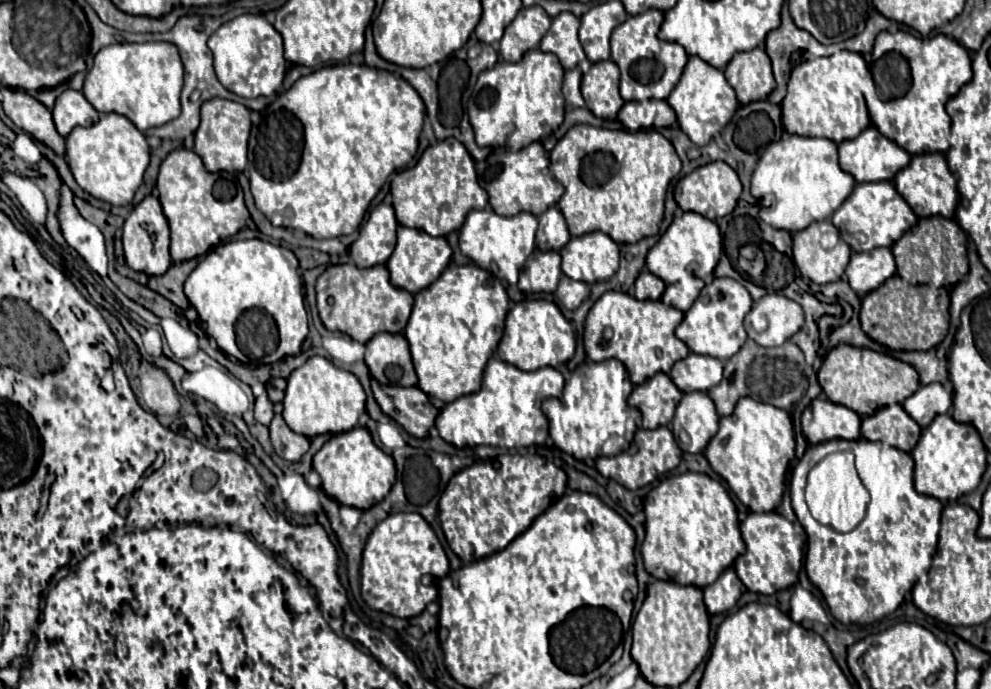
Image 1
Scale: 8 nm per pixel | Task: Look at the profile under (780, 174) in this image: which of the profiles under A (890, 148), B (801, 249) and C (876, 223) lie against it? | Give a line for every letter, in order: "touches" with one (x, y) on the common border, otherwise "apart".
A: touches (841, 167)
B: touches (811, 223)
C: touches (844, 201)

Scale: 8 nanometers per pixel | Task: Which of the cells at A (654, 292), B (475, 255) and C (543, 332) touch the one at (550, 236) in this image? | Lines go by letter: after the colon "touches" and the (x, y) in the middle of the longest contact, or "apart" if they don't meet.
A: apart
B: touches (536, 231)
C: apart

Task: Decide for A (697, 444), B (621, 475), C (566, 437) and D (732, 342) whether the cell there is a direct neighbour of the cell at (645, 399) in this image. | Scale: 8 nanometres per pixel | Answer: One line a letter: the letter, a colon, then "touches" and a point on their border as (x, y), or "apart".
A: touches (675, 409)
B: touches (654, 427)
C: touches (633, 406)
D: apart

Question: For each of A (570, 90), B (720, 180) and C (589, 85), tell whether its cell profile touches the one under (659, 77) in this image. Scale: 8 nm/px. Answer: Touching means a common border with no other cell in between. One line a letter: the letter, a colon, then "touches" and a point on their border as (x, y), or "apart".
A: apart
B: apart
C: touches (619, 78)

